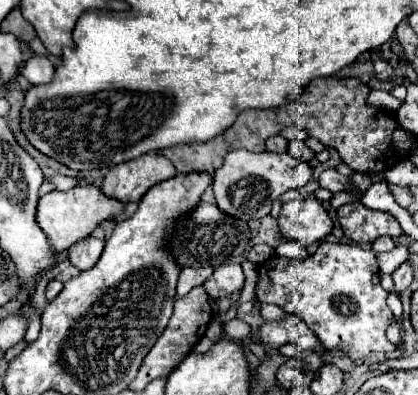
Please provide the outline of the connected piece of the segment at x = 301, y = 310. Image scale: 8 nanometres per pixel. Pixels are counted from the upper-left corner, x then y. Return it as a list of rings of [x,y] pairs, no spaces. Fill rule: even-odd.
[[[389,236],[377,238],[371,244],[371,250],[343,250],[343,244],[321,242],[317,252],[303,262],[271,256],[257,268],[257,300],[275,304],[285,312],[303,318],[323,348],[335,348],[339,344],[351,346],[353,360],[377,352],[391,352],[395,350],[395,344],[385,338],[385,330],[393,314],[385,304],[387,292],[379,284],[375,260],[375,250],[385,248],[395,248],[395,242]]]

